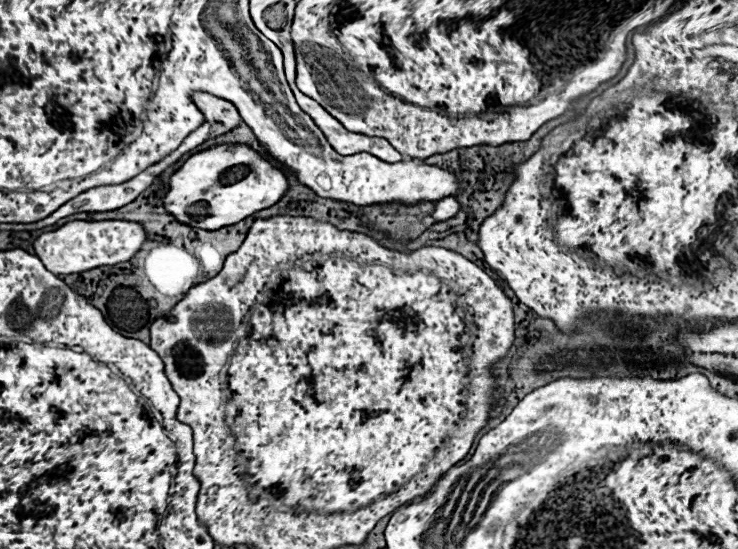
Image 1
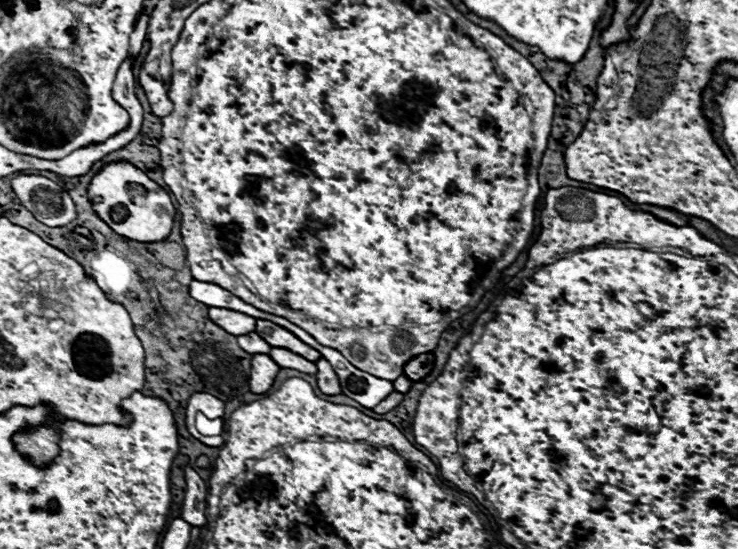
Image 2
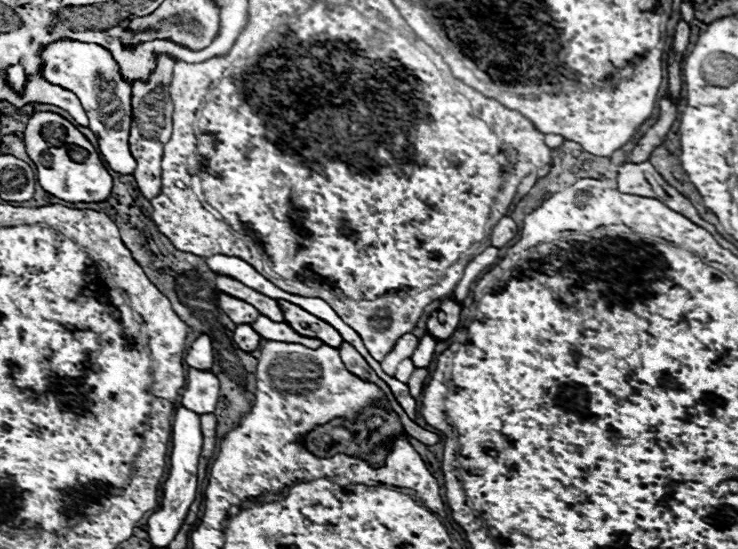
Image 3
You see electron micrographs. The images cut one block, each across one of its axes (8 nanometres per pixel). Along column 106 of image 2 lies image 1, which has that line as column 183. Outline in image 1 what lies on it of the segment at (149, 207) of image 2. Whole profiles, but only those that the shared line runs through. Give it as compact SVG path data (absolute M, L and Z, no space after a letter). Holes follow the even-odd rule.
M222 144L198 154L192 154L182 168L178 168L170 176L168 192L164 196L164 206L170 216L174 216L176 222L186 224L190 228L202 228L202 230L218 230L224 226L238 224L240 220L270 208L276 204L288 188L286 176L274 168L268 160L264 160L258 152L254 152L248 146L242 144ZM234 166L248 166L248 174L228 186L220 184L220 174Z

